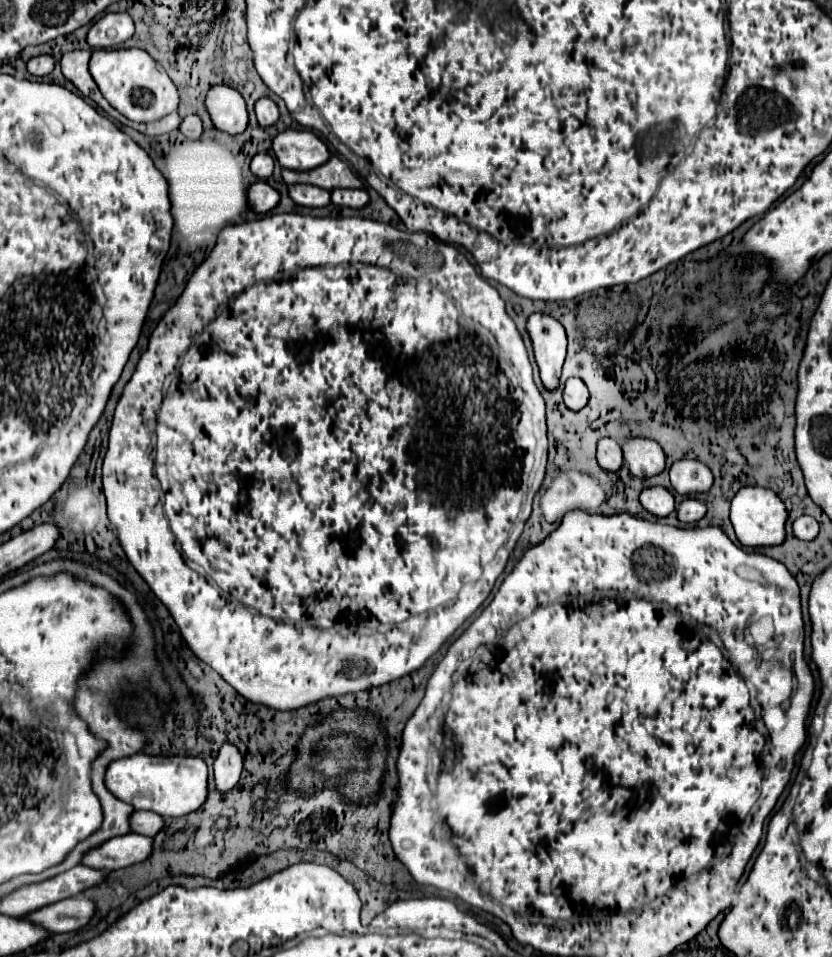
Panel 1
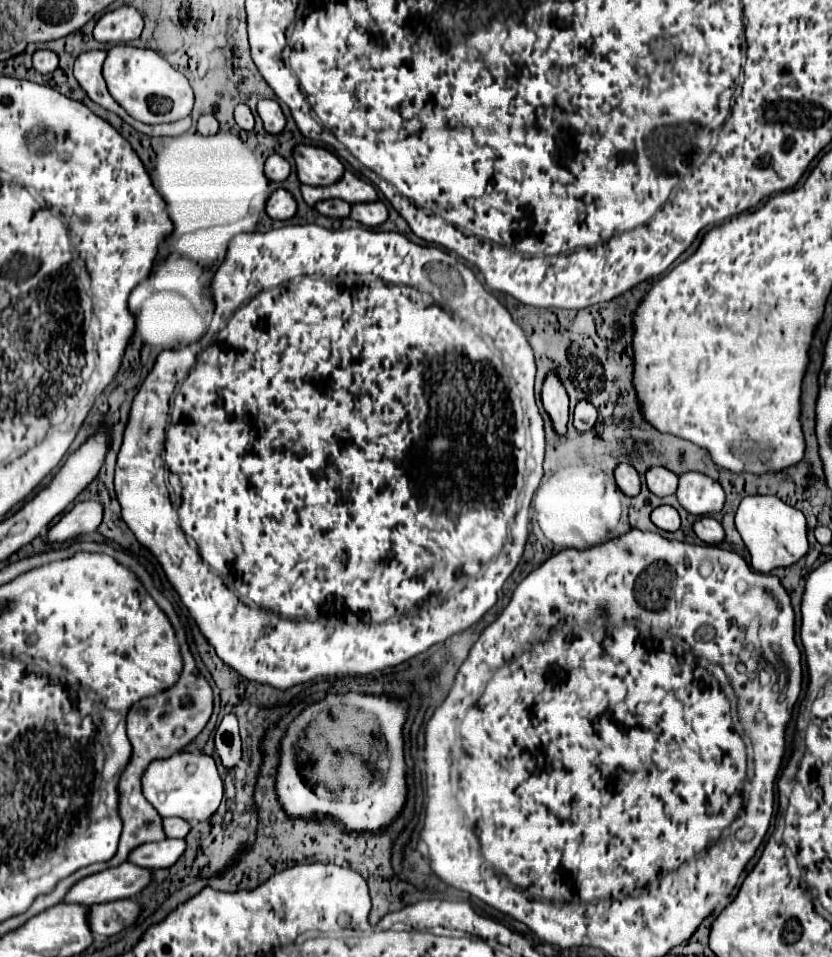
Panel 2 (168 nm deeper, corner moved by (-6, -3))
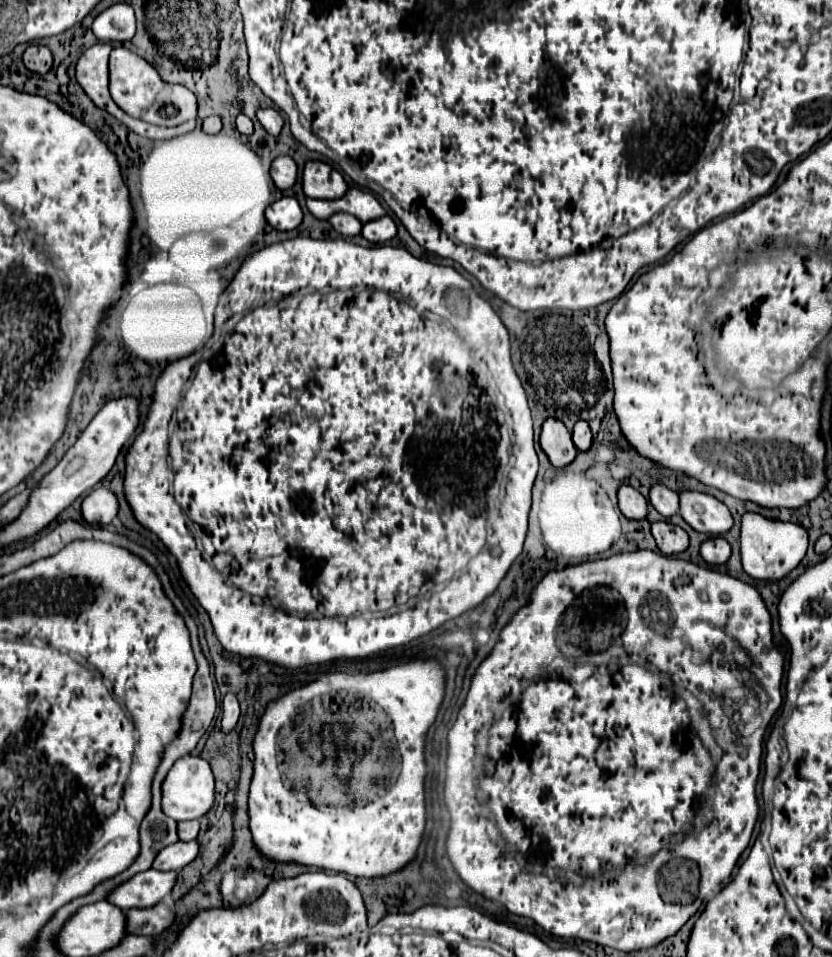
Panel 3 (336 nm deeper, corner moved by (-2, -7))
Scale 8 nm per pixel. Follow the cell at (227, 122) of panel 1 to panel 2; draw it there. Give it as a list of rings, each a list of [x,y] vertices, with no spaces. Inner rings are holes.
[[[238,105],[234,109],[234,119],[236,119],[236,123],[238,123],[240,129],[246,129],[246,131],[254,129],[254,117],[252,117],[248,105]]]

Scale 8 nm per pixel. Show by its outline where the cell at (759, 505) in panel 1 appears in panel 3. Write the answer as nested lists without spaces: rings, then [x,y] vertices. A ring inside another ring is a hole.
[[[746,513],[742,517],[742,529],[740,529],[740,557],[742,567],[752,579],[764,579],[764,581],[778,581],[786,577],[806,555],[808,549],[808,533],[804,527],[796,523],[782,523],[766,519],[758,513]]]

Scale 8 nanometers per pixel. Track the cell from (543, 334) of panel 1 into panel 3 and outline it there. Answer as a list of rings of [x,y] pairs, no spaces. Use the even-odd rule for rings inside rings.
[[[546,419],[546,423],[542,425],[540,447],[550,459],[552,467],[556,469],[570,465],[578,453],[578,449],[572,443],[570,431],[564,423],[558,423],[558,419]]]

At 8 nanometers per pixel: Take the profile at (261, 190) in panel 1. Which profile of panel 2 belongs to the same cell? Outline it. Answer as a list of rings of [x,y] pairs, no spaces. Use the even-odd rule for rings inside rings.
[[[276,189],[266,201],[266,213],[270,219],[286,221],[296,213],[296,201],[286,189]]]

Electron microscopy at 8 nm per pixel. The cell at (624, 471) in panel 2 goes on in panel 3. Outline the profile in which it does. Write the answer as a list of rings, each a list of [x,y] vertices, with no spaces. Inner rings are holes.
[[[622,485],[618,491],[618,503],[620,511],[626,519],[632,521],[644,521],[648,517],[648,501],[642,493],[638,493],[630,485]]]

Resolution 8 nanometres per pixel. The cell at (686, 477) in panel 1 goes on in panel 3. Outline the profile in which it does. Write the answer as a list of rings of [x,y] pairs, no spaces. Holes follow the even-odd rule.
[[[698,491],[680,493],[680,515],[694,531],[710,537],[720,537],[734,525],[732,513],[722,501]]]

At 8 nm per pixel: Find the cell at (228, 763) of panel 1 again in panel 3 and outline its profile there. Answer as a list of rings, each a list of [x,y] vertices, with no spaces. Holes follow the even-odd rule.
[[[234,693],[224,695],[222,699],[222,731],[232,731],[240,717],[240,705]]]

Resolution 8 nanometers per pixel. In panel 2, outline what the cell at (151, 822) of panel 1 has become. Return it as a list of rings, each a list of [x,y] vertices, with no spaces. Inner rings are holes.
[[[178,817],[162,819],[162,827],[164,827],[166,837],[174,837],[174,839],[184,839],[190,831],[190,825],[184,819],[178,819]]]

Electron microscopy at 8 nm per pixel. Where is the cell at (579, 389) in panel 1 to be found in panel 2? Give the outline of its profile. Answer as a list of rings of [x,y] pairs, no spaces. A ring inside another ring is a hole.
[[[586,399],[578,401],[574,409],[574,427],[578,431],[590,431],[594,423],[596,423],[596,407]]]

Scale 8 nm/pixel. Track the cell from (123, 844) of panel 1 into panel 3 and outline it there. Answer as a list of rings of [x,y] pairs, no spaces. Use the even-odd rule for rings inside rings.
[[[178,841],[174,845],[164,847],[154,859],[154,869],[158,871],[180,871],[198,855],[198,841]]]

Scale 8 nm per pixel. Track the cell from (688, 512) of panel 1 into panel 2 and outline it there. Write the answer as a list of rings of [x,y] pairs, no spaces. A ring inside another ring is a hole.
[[[698,517],[694,521],[694,533],[704,541],[704,543],[720,543],[724,539],[724,529],[714,517]]]

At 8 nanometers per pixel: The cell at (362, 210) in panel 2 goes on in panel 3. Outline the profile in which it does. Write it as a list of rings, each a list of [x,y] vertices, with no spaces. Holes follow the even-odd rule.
[[[380,217],[370,223],[364,223],[362,237],[370,243],[386,243],[396,235],[396,223],[390,217]]]

